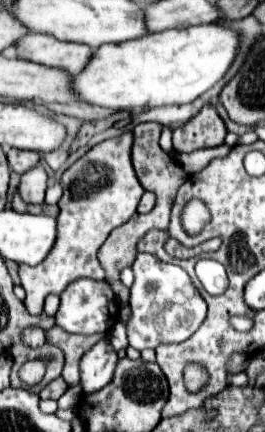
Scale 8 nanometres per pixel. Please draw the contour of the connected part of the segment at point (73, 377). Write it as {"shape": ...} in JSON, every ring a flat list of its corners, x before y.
{"shape":[[53,326,47,332,47,342,59,346,65,352,65,368,63,368,63,380,73,386,79,384,79,362,81,362,81,354,85,354,87,350,91,350,99,338,107,338,107,334,91,334,91,336,81,336,81,334,69,334,57,326]]}

